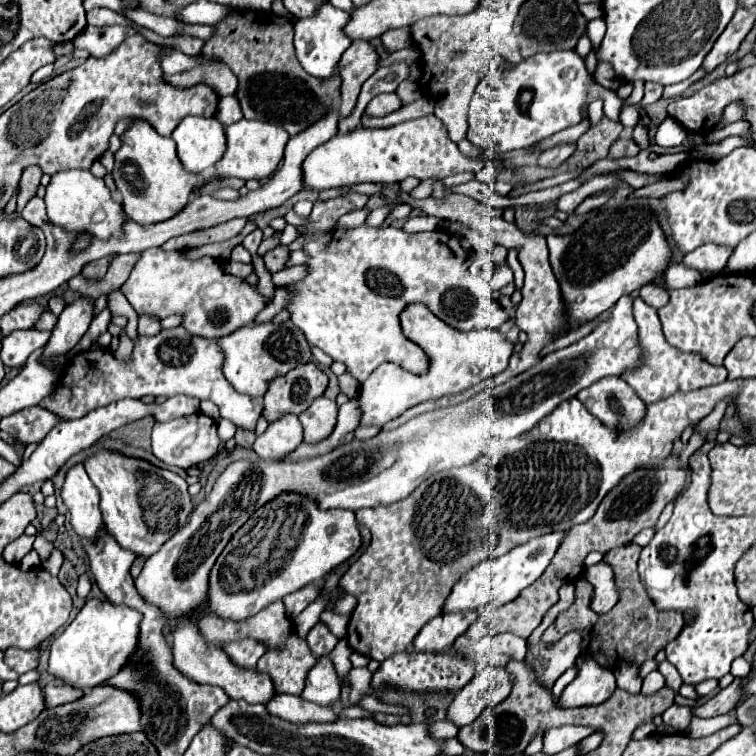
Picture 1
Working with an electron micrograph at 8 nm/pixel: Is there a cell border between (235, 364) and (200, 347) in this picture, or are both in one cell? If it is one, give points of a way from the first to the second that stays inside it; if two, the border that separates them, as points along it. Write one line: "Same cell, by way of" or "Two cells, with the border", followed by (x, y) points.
Two cells, with the border (217, 340), (225, 354), (223, 371), (229, 383), (233, 384), (240, 394), (245, 394), (255, 400), (262, 400)

